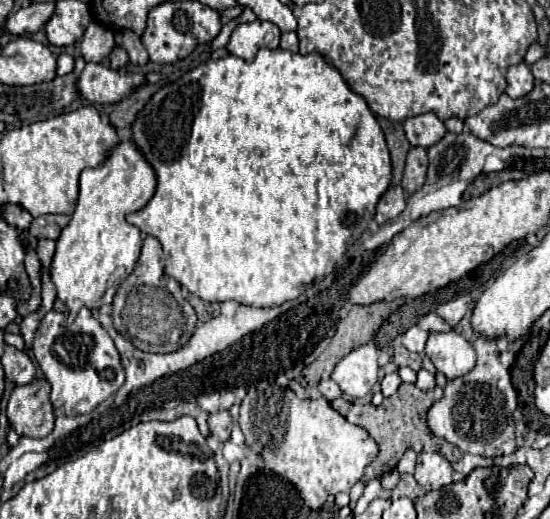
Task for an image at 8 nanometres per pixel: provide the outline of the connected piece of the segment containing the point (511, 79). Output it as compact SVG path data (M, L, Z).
M525 63L509 67L507 71L507 95L509 97L525 97L533 89L533 73Z

